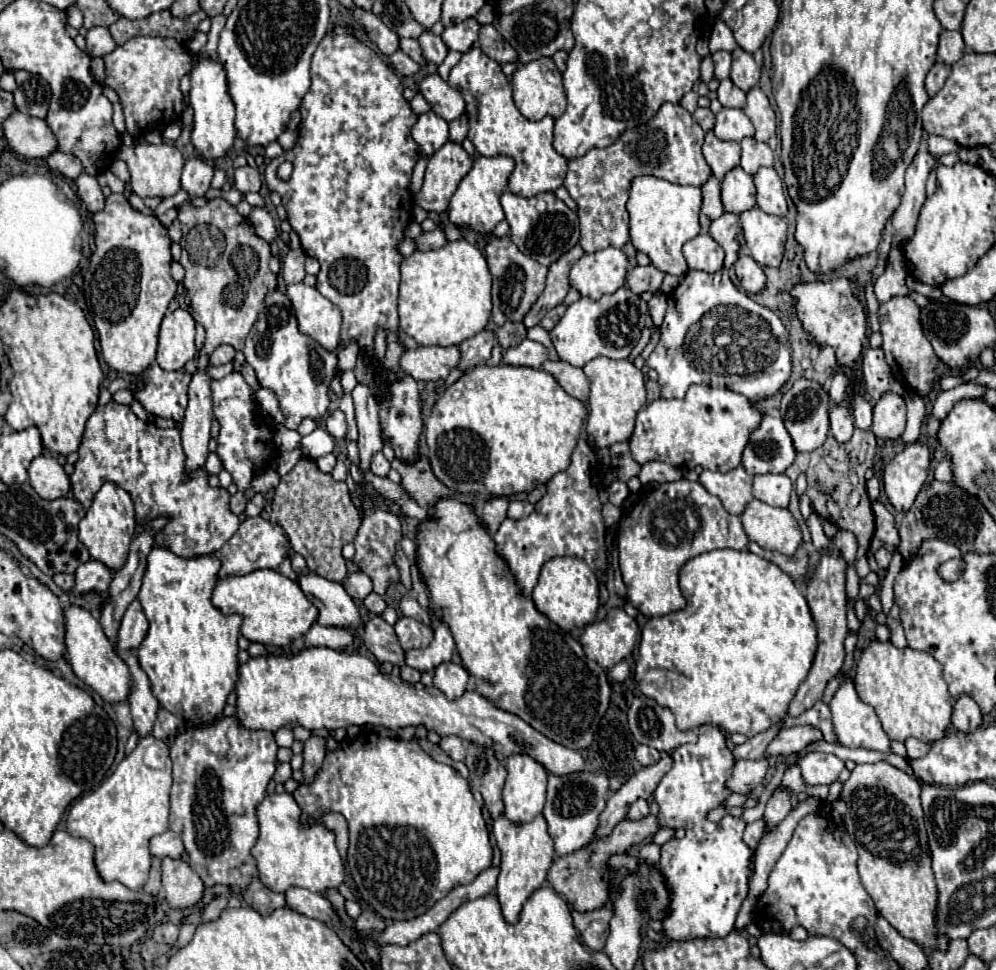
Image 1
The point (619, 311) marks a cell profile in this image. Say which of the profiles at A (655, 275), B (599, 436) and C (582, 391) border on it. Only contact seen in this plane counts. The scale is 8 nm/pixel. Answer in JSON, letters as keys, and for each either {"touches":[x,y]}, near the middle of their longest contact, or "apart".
{"A":{"touches":[631,290]},"B":{"touches":[605,357]},"C":{"touches":[570,363]}}

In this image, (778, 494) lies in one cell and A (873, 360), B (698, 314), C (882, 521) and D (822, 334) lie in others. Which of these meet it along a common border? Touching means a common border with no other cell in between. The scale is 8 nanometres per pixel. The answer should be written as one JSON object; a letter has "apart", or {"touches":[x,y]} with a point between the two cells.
{"A":"apart","B":"apart","C":"apart","D":"apart"}

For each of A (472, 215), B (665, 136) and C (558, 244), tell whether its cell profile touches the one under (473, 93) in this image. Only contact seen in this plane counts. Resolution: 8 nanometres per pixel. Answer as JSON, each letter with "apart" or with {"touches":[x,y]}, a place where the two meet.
{"A":{"touches":[502,155]},"B":{"touches":[565,172]},"C":{"touches":[528,197]}}

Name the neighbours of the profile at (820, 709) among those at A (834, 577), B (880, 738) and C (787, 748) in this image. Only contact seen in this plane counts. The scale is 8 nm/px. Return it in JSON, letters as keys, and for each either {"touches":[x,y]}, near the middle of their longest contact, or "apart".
{"A":{"touches":[805,710]},"B":{"touches":[831,721]},"C":{"touches":[807,724]}}

